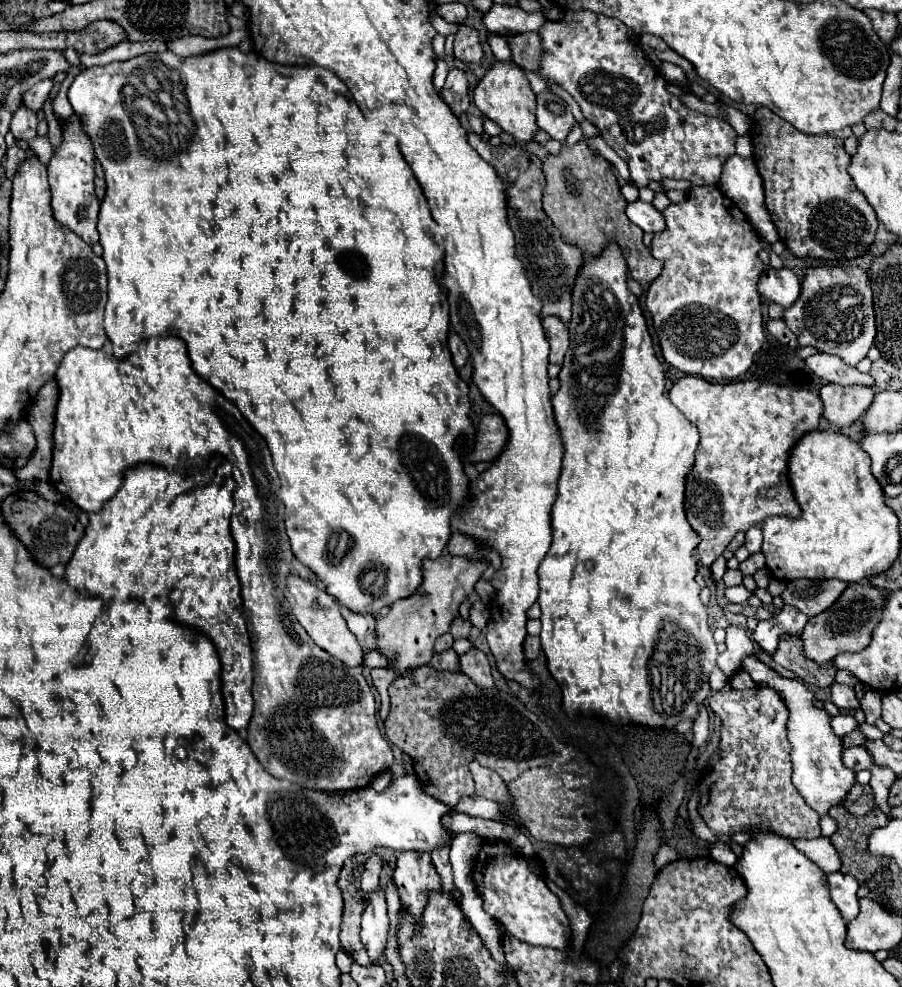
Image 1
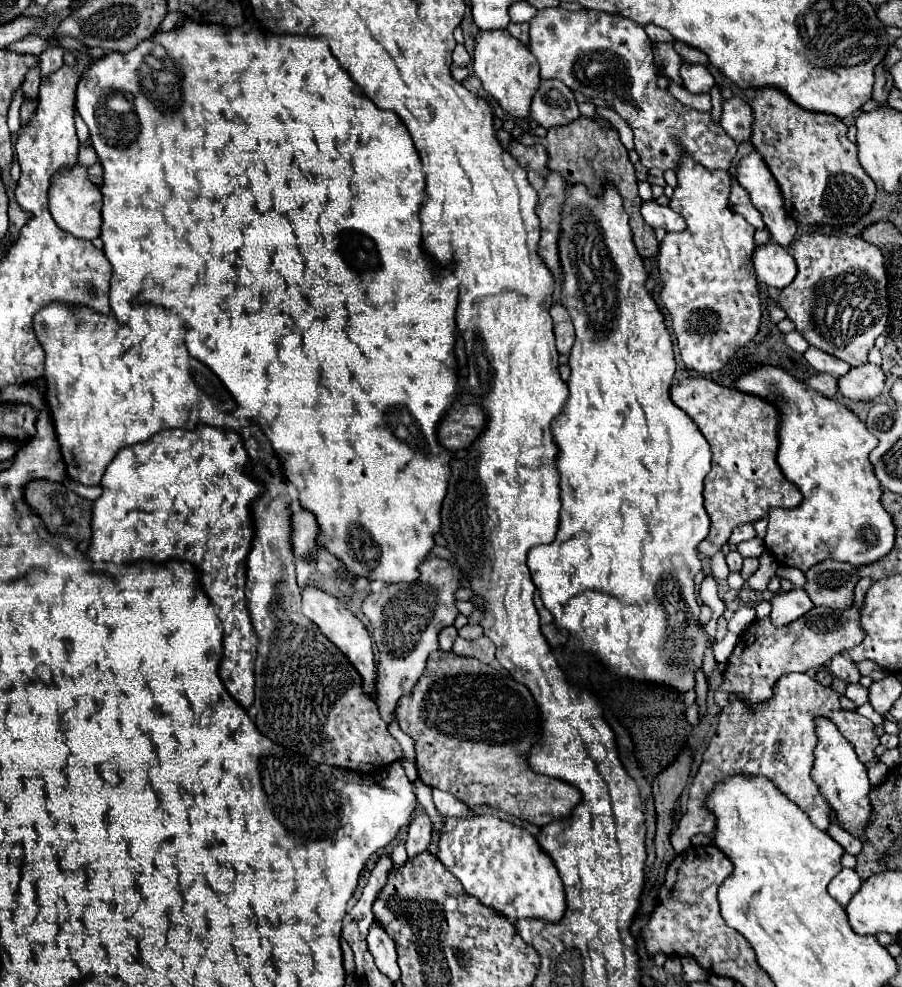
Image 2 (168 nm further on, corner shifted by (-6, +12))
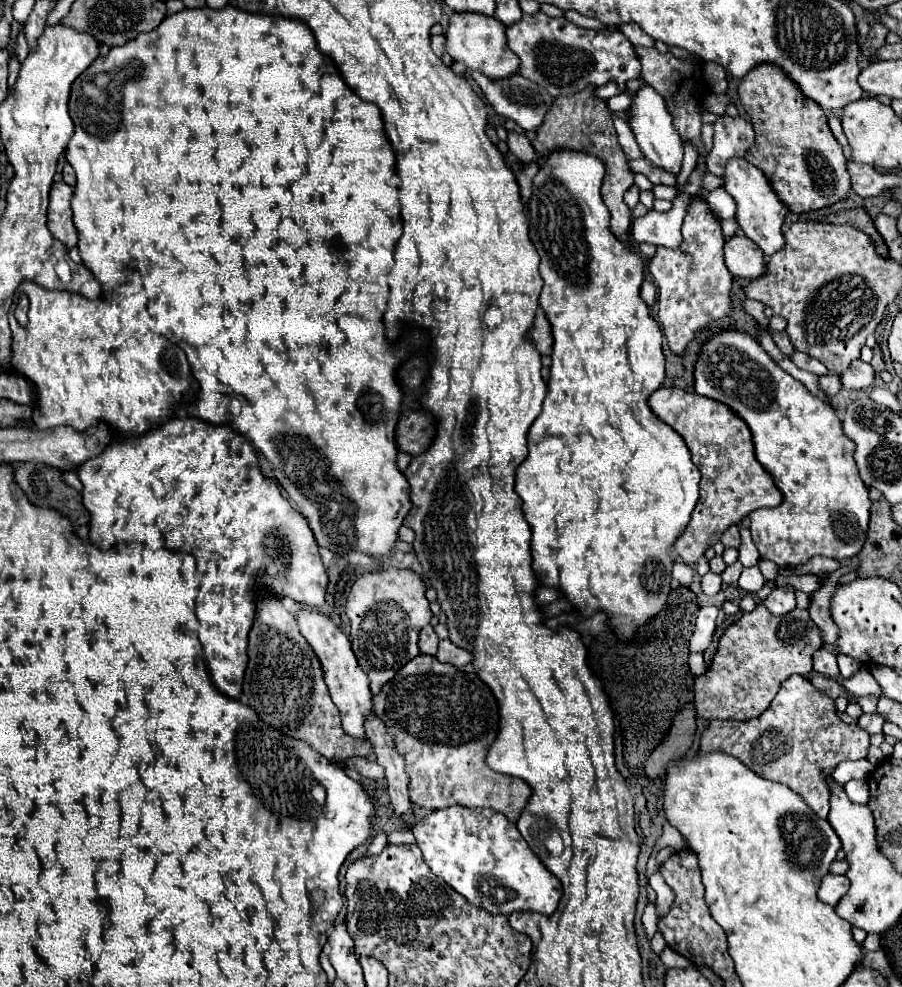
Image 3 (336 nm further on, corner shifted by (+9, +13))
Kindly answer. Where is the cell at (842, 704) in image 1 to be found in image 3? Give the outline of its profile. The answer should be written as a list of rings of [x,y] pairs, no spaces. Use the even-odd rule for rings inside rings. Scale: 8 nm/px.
[[[826,649],[816,651],[816,655],[814,655],[814,671],[820,673],[820,675],[836,679],[840,675],[838,663],[836,663],[836,653],[826,651]]]

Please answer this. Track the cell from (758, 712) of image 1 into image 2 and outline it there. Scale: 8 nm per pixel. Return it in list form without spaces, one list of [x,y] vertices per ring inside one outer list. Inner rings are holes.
[[[785,674],[775,684],[775,696],[755,708],[749,708],[743,700],[733,698],[729,706],[719,714],[717,734],[711,738],[711,744],[703,754],[701,768],[689,790],[687,814],[681,818],[679,828],[671,836],[675,852],[685,852],[689,848],[689,840],[695,834],[711,834],[715,830],[715,820],[713,814],[707,814],[705,798],[713,790],[713,786],[723,780],[723,776],[739,772],[767,776],[789,800],[793,800],[809,814],[811,822],[817,828],[827,830],[831,824],[831,808],[827,800],[823,800],[819,786],[811,778],[813,750],[817,744],[815,718],[819,716],[835,722],[839,732],[853,744],[864,765],[873,762],[876,758],[874,750],[879,746],[879,738],[873,732],[875,724],[859,714],[843,710],[839,696],[831,688],[821,686],[809,674]]]

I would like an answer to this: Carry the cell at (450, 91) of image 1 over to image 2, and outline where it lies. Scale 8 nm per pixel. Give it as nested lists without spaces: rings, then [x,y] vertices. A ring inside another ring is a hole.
[[[457,44],[455,50],[453,50],[453,64],[455,66],[467,66],[471,62],[471,56],[467,54],[465,46],[463,44]]]

